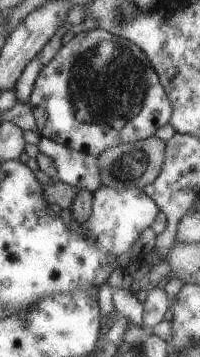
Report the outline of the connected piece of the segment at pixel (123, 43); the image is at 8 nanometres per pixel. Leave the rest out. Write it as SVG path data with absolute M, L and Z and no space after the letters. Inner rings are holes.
M104 29L69 35L54 56L40 69L26 102L40 137L66 148L97 157L107 148L132 144L152 136L171 117L171 104L147 56L128 39Z

